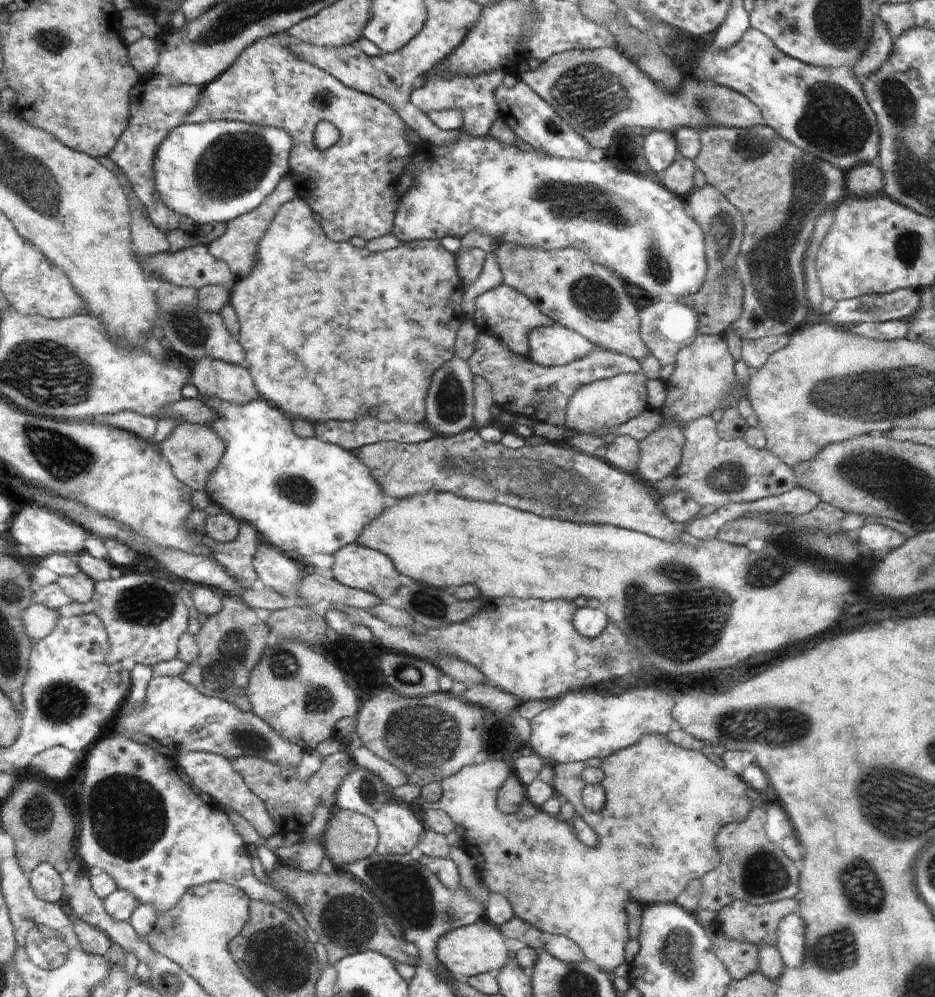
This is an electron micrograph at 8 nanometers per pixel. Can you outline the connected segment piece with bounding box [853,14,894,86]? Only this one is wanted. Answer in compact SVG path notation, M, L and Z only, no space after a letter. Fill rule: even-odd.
M875 14L873 36L870 37L867 50L853 66L853 73L862 86L862 80L874 74L889 59L894 40L888 34L886 25Z

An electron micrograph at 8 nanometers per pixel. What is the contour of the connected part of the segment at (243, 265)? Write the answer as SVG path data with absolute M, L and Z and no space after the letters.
M290 172L285 174L282 180L278 182L278 186L276 186L273 193L265 199L262 205L257 206L254 210L251 210L250 213L242 214L242 216L228 220L224 234L208 244L207 247L208 250L211 251L211 254L215 255L215 257L222 262L227 263L235 275L236 281L245 279L255 270L259 262L259 245L265 233L269 230L275 218L275 214L278 213L287 202L296 198L298 194L297 189L293 175L290 174Z

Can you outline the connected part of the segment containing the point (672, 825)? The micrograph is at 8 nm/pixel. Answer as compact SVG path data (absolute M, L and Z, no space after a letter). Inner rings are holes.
M647 735L634 748L629 746L620 749L620 754L612 753L612 758L603 760L601 769L606 778L601 784L604 790L608 790L608 806L600 810L602 818L598 818L598 814L591 815L581 797L585 787L583 770L586 766L583 761L557 763L553 767L551 786L557 796L566 796L566 800L574 805L575 814L586 819L588 826L596 832L598 842L594 848L582 846L576 840L574 832L570 830L570 822L542 810L532 818L522 814L504 814L498 807L498 794L510 776L510 768L501 760L482 760L476 765L465 766L451 777L443 778L439 782L442 798L438 804L432 804L432 808L440 808L451 815L456 826L463 830L463 848L475 860L476 869L490 893L504 895L515 916L534 928L548 934L568 936L578 944L588 961L612 974L614 968L624 962L624 946L628 942L624 912L627 910L626 904L630 901L644 904L674 903L692 881L700 880L720 864L721 858L714 838L722 824L742 822L752 806L746 794L748 786L742 780L738 782L736 774L710 764L702 752L688 752L670 744L667 735ZM634 866L644 878L632 878L632 874L636 874ZM598 892L604 892L604 902L598 902ZM608 918L612 918L616 924L608 924Z

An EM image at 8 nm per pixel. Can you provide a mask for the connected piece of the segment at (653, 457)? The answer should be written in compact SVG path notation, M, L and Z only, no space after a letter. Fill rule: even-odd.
M700 335L682 347L675 360L671 377L666 381L667 397L659 412L663 416L663 425L639 441L640 460L636 476L643 482L658 482L671 475L680 464L685 446L684 429L696 417L710 415L727 395L735 381L735 360L728 352L724 335Z

